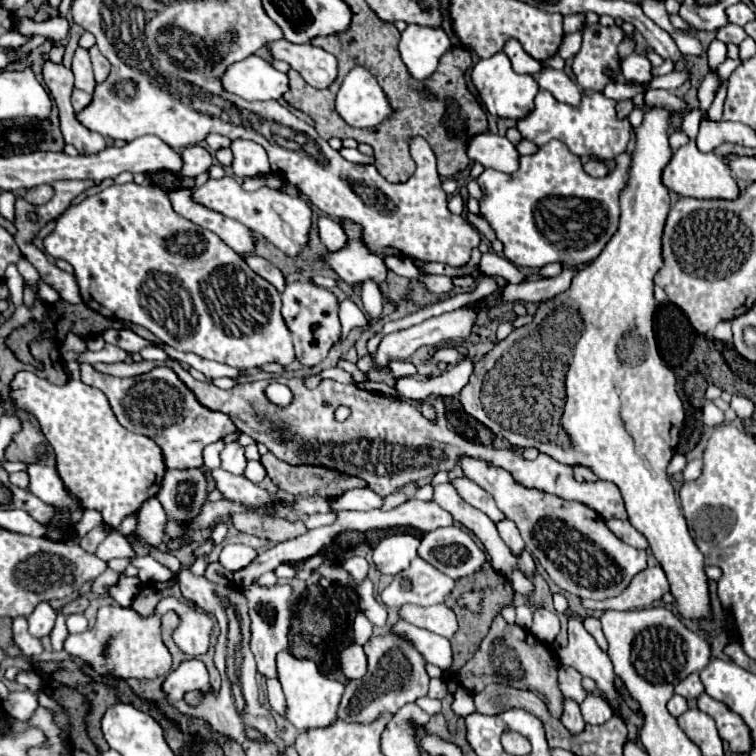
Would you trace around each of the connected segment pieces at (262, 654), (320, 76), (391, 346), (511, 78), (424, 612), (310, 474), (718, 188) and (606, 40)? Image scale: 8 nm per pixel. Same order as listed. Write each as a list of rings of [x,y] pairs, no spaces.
[[[275,584],[273,588],[259,588],[259,586],[247,586],[243,588],[247,602],[249,602],[249,614],[253,620],[251,626],[251,650],[257,660],[257,670],[265,678],[277,678],[277,666],[275,656],[281,650],[287,650],[287,634],[291,626],[291,610],[287,606],[287,600],[291,596],[291,588],[287,584]]]
[[[277,40],[269,44],[269,50],[275,60],[291,64],[291,68],[297,70],[313,88],[329,88],[329,84],[337,78],[337,58],[323,48],[313,44],[297,46],[287,40]]]
[[[459,308],[459,310],[453,310],[453,312],[447,312],[447,314],[441,314],[437,318],[429,318],[417,326],[411,326],[407,330],[399,330],[399,332],[393,332],[393,334],[387,334],[383,336],[383,340],[379,342],[377,346],[377,352],[371,356],[371,354],[365,354],[363,358],[359,358],[357,366],[365,372],[369,370],[387,370],[387,364],[393,362],[393,360],[407,360],[417,348],[421,346],[437,346],[445,340],[457,340],[457,338],[467,338],[471,334],[471,328],[475,324],[475,312],[471,308]]]
[[[497,52],[495,56],[491,56],[487,60],[479,60],[473,66],[471,78],[473,78],[473,84],[475,84],[481,100],[485,102],[487,110],[493,116],[511,118],[511,120],[523,120],[535,106],[533,100],[535,100],[535,96],[539,92],[539,86],[537,86],[535,78],[529,76],[529,74],[517,74],[511,68],[511,62],[509,62],[507,54],[503,54],[503,52]]]
[[[405,604],[401,608],[401,618],[411,622],[417,628],[425,628],[429,632],[435,632],[443,638],[453,638],[457,632],[457,616],[451,608],[445,604],[439,606],[417,606],[417,604]]]
[[[271,452],[261,456],[261,464],[265,466],[273,484],[293,496],[335,498],[351,488],[365,488],[367,486],[367,482],[361,478],[337,474],[335,470],[325,470],[319,466],[293,468],[289,464],[281,462]]]
[[[689,142],[673,154],[669,166],[665,166],[663,170],[663,182],[669,190],[677,192],[679,196],[691,196],[699,200],[737,200],[741,194],[735,178],[731,176],[729,166],[713,152],[699,152],[695,142]]]
[[[595,24],[585,28],[583,46],[573,62],[573,72],[579,88],[603,90],[605,84],[611,82],[603,70],[619,68],[619,58],[615,52],[619,42],[621,42],[619,26],[605,28],[601,24]]]

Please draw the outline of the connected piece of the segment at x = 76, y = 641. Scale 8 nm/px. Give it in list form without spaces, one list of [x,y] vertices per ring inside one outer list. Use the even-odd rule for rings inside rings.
[[[105,606],[97,616],[95,628],[81,634],[67,636],[65,652],[91,664],[99,674],[111,672],[115,678],[155,678],[167,674],[171,668],[171,654],[161,640],[159,618],[161,618],[161,610],[155,610],[153,618],[143,620],[131,608]],[[105,646],[109,646],[107,658],[101,656],[101,650]]]

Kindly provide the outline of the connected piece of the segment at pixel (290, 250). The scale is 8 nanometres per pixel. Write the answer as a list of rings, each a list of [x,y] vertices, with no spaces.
[[[221,178],[221,180],[209,180],[197,190],[193,190],[191,196],[197,204],[221,212],[227,218],[233,218],[253,232],[267,238],[273,246],[277,246],[283,254],[295,258],[307,244],[309,244],[309,230],[311,230],[311,218],[313,218],[313,206],[303,198],[293,198],[285,192],[277,192],[271,188],[259,188],[255,192],[243,190],[241,182],[235,178]]]

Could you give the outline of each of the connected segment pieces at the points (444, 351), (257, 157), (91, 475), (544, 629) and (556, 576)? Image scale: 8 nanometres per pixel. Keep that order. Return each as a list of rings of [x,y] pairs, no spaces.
[[[439,348],[433,358],[435,362],[447,362],[447,364],[459,364],[465,360],[465,356],[455,348]]]
[[[233,140],[233,172],[239,178],[253,178],[253,176],[261,176],[261,174],[271,174],[271,166],[267,160],[265,150],[249,140]]]
[[[19,372],[11,382],[11,398],[39,420],[57,454],[57,470],[67,490],[81,500],[83,508],[99,510],[109,528],[119,526],[125,516],[135,514],[147,498],[159,492],[165,474],[161,448],[151,438],[123,428],[101,390],[81,380],[53,386],[35,374]]]
[[[537,610],[537,630],[531,630],[531,634],[545,644],[553,644],[559,634],[559,618],[553,612]]]
[[[463,458],[459,466],[463,468],[465,476],[469,480],[473,480],[475,484],[479,484],[483,490],[487,490],[495,498],[497,508],[511,522],[515,522],[515,526],[521,532],[521,538],[525,540],[527,552],[545,568],[549,578],[563,592],[575,594],[579,598],[607,600],[607,598],[619,596],[631,584],[631,580],[647,568],[647,552],[637,550],[637,548],[621,542],[621,538],[617,538],[607,528],[605,520],[595,510],[591,510],[589,506],[585,506],[581,502],[569,502],[569,500],[563,500],[563,498],[557,498],[553,494],[545,494],[545,492],[539,492],[539,490],[529,490],[529,488],[517,486],[517,482],[513,482],[513,476],[507,470],[497,470],[495,466],[485,466],[485,462],[475,460],[475,458]]]

